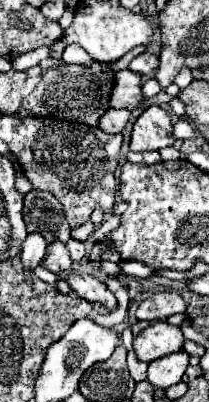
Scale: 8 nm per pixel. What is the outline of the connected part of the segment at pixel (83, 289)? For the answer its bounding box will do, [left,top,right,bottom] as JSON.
[56,272,118,310]

